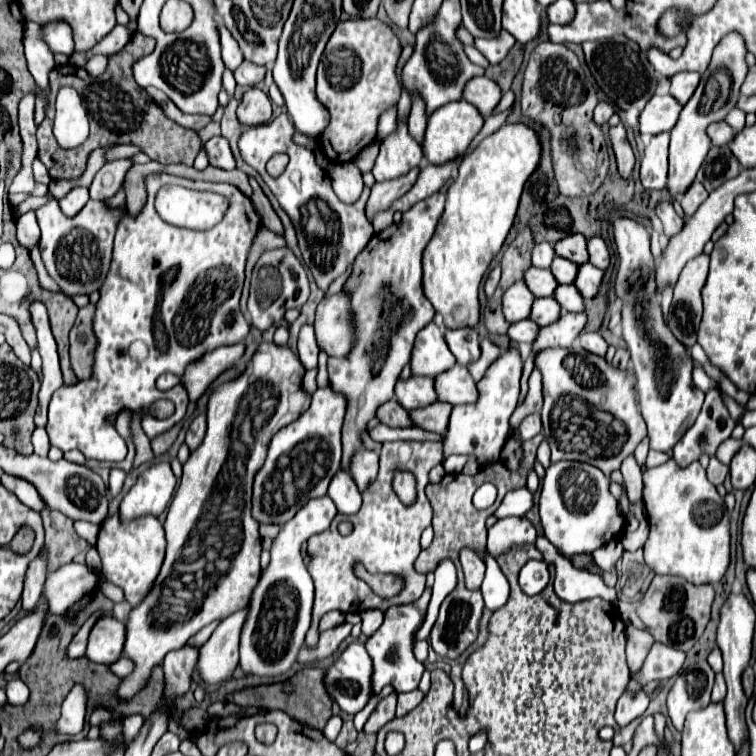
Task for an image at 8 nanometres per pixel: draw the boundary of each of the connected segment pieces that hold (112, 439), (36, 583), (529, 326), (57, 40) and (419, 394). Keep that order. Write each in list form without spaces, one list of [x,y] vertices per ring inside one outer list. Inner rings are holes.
[[[166,173],[148,177],[146,185],[148,203],[142,213],[138,217],[126,213],[118,225],[114,259],[100,289],[98,305],[90,303],[82,307],[70,333],[70,345],[98,345],[94,375],[90,381],[78,381],[70,387],[62,385],[48,407],[46,431],[50,435],[50,445],[62,451],[78,449],[86,459],[122,461],[126,457],[125,441],[113,432],[111,425],[107,425],[110,413],[120,413],[124,409],[138,411],[158,399],[170,399],[176,405],[174,415],[168,419],[146,415],[142,419],[142,429],[150,439],[172,429],[186,415],[188,391],[182,383],[174,385],[170,391],[160,391],[156,379],[162,373],[182,377],[190,363],[218,347],[240,343],[250,333],[250,323],[240,311],[240,295],[248,253],[262,227],[252,201],[230,183],[190,181]],[[164,185],[184,185],[196,191],[216,191],[226,195],[230,199],[230,213],[220,225],[208,231],[170,225],[162,221],[154,209],[156,193]],[[212,273],[218,275],[218,283],[210,279]],[[138,339],[148,347],[148,357],[140,361],[128,355],[130,343]]]
[[[44,551],[40,553],[40,557],[36,557],[36,561],[32,561],[30,569],[28,569],[28,579],[24,581],[24,593],[22,593],[22,609],[26,613],[30,613],[38,601],[40,601],[40,595],[42,595],[42,587],[44,587],[44,581],[46,581],[46,555]]]
[[[532,319],[528,321],[518,321],[518,323],[512,323],[510,329],[508,329],[508,337],[516,343],[526,343],[526,345],[532,345],[538,337],[538,331],[540,331],[540,325],[536,325]]]
[[[54,21],[52,25],[44,25],[44,39],[48,45],[52,45],[54,53],[64,53],[72,55],[74,51],[74,39],[72,39],[72,29],[64,21]]]
[[[410,377],[408,381],[396,383],[396,399],[408,411],[428,407],[438,401],[438,393],[434,389],[434,379],[430,377]]]

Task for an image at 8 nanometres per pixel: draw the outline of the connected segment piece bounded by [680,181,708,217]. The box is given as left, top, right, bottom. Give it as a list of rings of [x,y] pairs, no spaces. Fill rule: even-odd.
[[[694,181],[694,183],[688,187],[688,191],[682,195],[682,199],[680,199],[686,217],[690,217],[690,215],[706,201],[706,197],[708,197],[708,191],[704,189],[704,185],[702,185],[700,181]]]

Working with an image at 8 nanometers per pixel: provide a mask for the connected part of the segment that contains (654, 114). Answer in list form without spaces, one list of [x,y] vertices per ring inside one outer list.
[[[654,95],[640,113],[640,133],[656,135],[662,131],[670,131],[676,125],[680,111],[682,105],[672,95]]]

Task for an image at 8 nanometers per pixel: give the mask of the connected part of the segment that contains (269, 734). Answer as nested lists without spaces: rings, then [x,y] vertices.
[[[260,723],[256,725],[256,739],[260,743],[272,743],[276,737],[276,725],[274,723]]]

